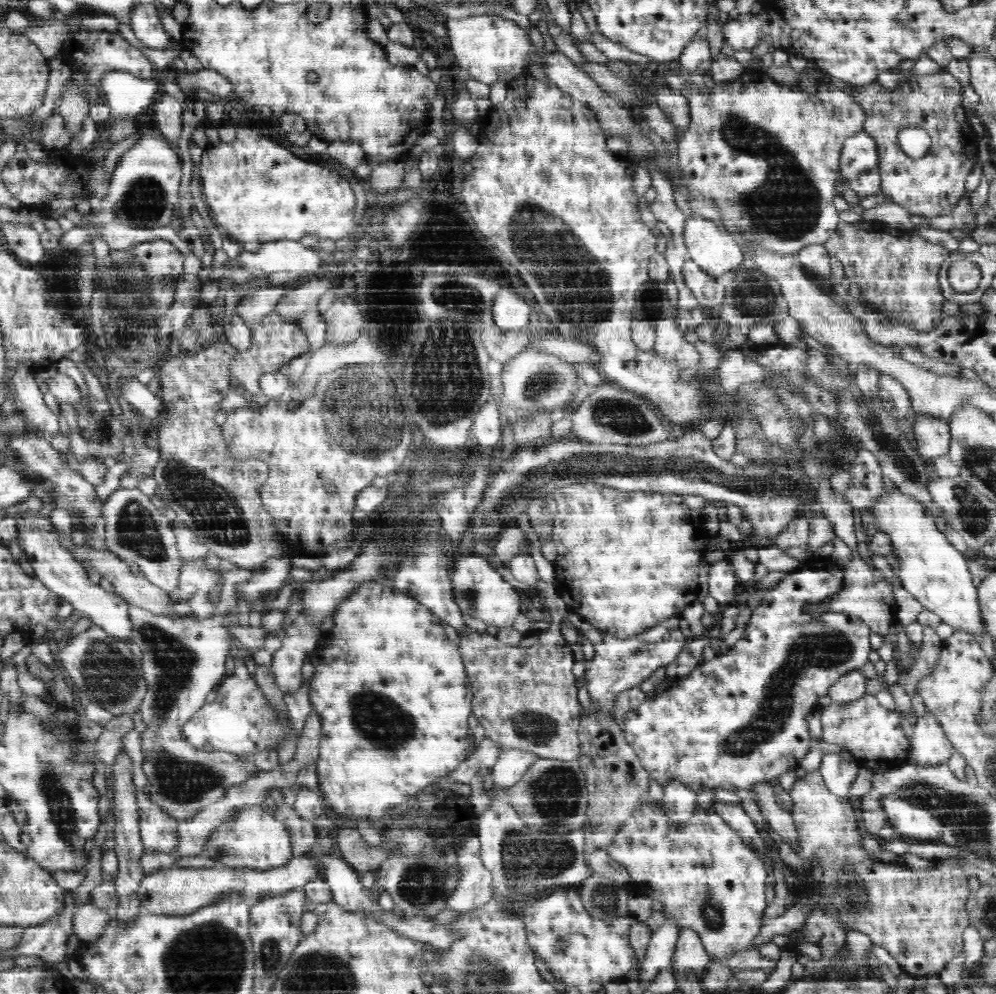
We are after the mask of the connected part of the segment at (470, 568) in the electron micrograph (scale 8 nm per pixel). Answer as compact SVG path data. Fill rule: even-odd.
M466 553L456 558L451 572L452 594L456 604L464 616L472 616L483 620L487 625L497 626L499 629L513 627L516 617L523 612L522 600L518 597L517 589L504 581L502 576L488 564L488 557Z

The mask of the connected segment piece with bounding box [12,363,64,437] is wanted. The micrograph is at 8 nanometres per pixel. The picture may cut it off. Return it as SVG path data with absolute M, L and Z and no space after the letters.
M20 363L13 372L12 384L21 403L23 414L40 432L53 436L63 427L63 421L52 413L44 403L44 395L38 389L33 377L34 372Z

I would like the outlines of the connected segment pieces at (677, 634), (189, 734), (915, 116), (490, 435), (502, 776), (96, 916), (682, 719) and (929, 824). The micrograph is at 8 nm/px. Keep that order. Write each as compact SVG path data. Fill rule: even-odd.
M568 614L568 620L576 630L580 630L580 634L589 638L594 646L595 654L592 659L586 660L586 672L582 683L591 698L590 713L607 712L613 715L614 698L618 694L624 690L632 690L636 686L643 686L652 672L674 662L686 641L690 640L680 632L679 619L675 617L627 639L604 634L598 628L590 626L588 622L582 622L582 617L578 618L576 614Z
M245 658L234 660L234 672L219 684L216 700L204 704L182 726L179 732L191 746L201 749L209 744L216 750L251 760L258 754L270 751L273 747L277 750L289 736L291 718L288 715L285 717L278 715L278 711L264 697L264 692L246 669L244 661Z
M948 71L946 72L936 72L936 74L925 76L909 76L908 80L900 81L900 84L896 86L896 88L884 88L881 84L870 83L869 85L859 86L856 88L856 92L849 92L850 95L854 99L856 99L857 103L861 106L862 110L865 110L865 124L862 125L861 130L869 131L869 134L873 135L873 138L876 138L877 141L877 153L878 153L878 162L877 162L877 171L880 173L881 178L881 194L889 200L889 202L894 202L894 204L898 204L898 206L903 206L910 212L910 214L923 216L925 218L936 218L936 216L946 216L949 215L952 210L956 207L958 202L960 202L960 198L966 194L966 178L968 178L968 174L972 172L972 168L974 168L974 163L976 162L976 156L978 154L978 141L979 137L972 129L972 125L970 125L970 121L968 115L966 114L966 109L962 104L962 84L956 79L952 74ZM913 126L922 126L928 134L930 135L930 148L928 148L928 152L922 158L912 158L908 156L898 144L897 136L900 134L901 130L904 128L913 127Z
M484 404L478 415L473 418L471 433L474 434L480 449L487 449L487 446L496 446L502 440L502 421L498 414L497 404Z
M511 749L500 753L495 766L491 768L491 776L496 790L504 790L514 786L536 760L536 755L520 750Z
M87 901L73 912L73 932L77 934L81 942L94 942L102 934L102 930L106 928L112 916L111 911Z
M820 560L813 568L804 568L790 572L784 579L777 582L766 593L766 598L760 602L760 606L752 612L752 618L748 622L748 628L744 636L739 639L724 654L716 655L712 660L703 661L686 677L678 678L670 684L666 692L660 696L646 698L634 710L624 714L623 736L626 743L636 752L641 761L642 767L652 776L652 778L661 785L668 786L670 782L680 782L683 786L698 792L700 788L710 788L713 792L716 789L751 789L756 782L769 783L771 780L777 780L782 774L796 771L800 763L810 752L811 737L808 732L807 716L816 711L818 698L826 696L830 686L834 684L844 673L851 670L860 669L868 660L868 654L872 652L870 644L871 628L857 615L844 614L843 612L820 612L818 620L810 620L810 616L804 612L806 606L820 604L824 600L834 598L842 588L843 569L828 568Z
M889 794L886 798L876 796L888 817L887 824L896 828L904 836L912 838L938 838L942 834L942 822L926 809L906 802L898 795Z

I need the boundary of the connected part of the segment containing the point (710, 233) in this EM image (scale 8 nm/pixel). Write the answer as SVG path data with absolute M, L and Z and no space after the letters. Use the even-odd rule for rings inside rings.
M694 214L687 218L683 230L688 258L707 275L719 277L738 271L747 258L745 250L733 235L714 221Z

